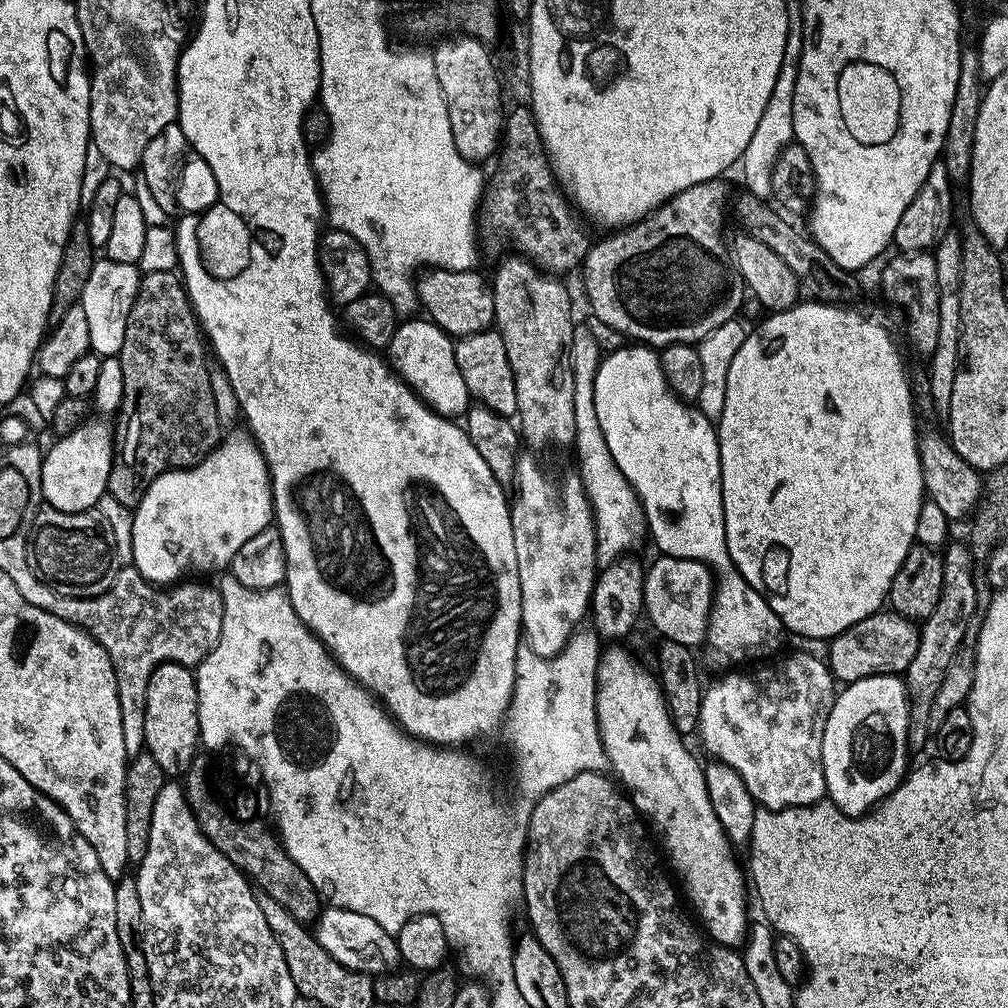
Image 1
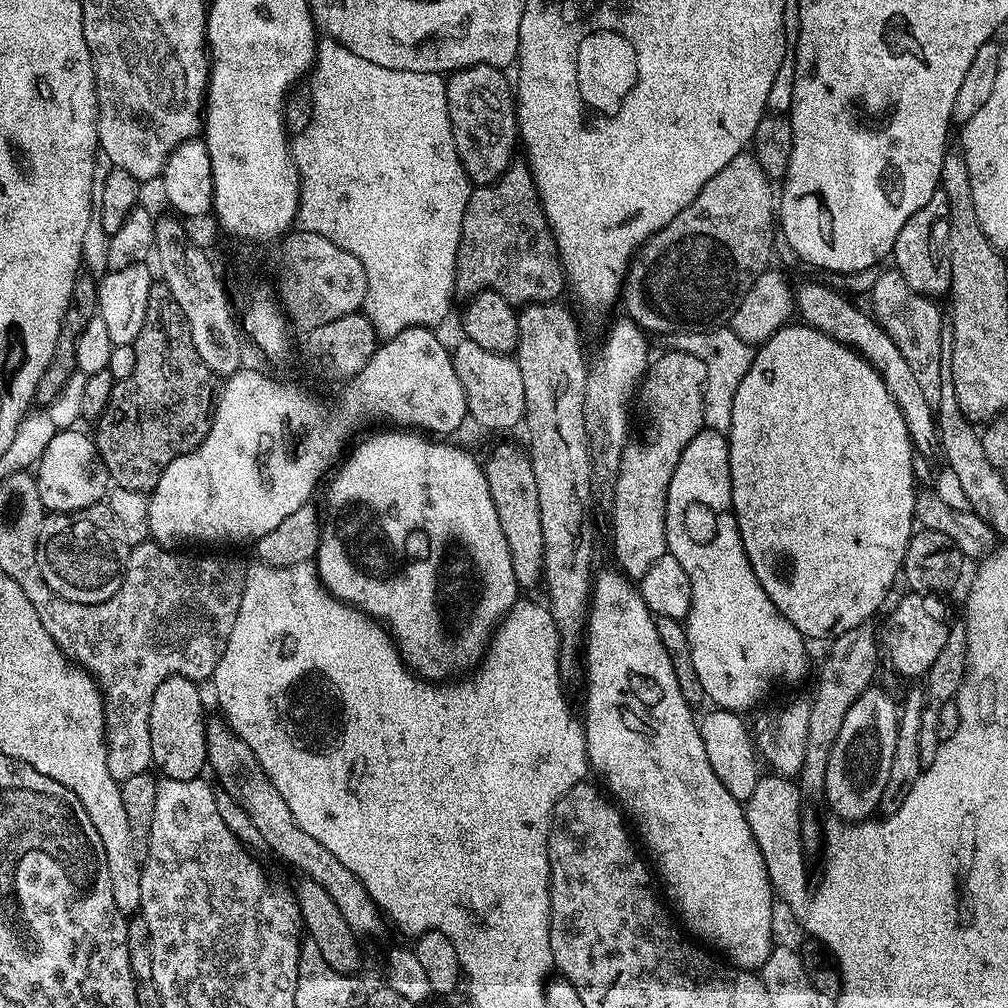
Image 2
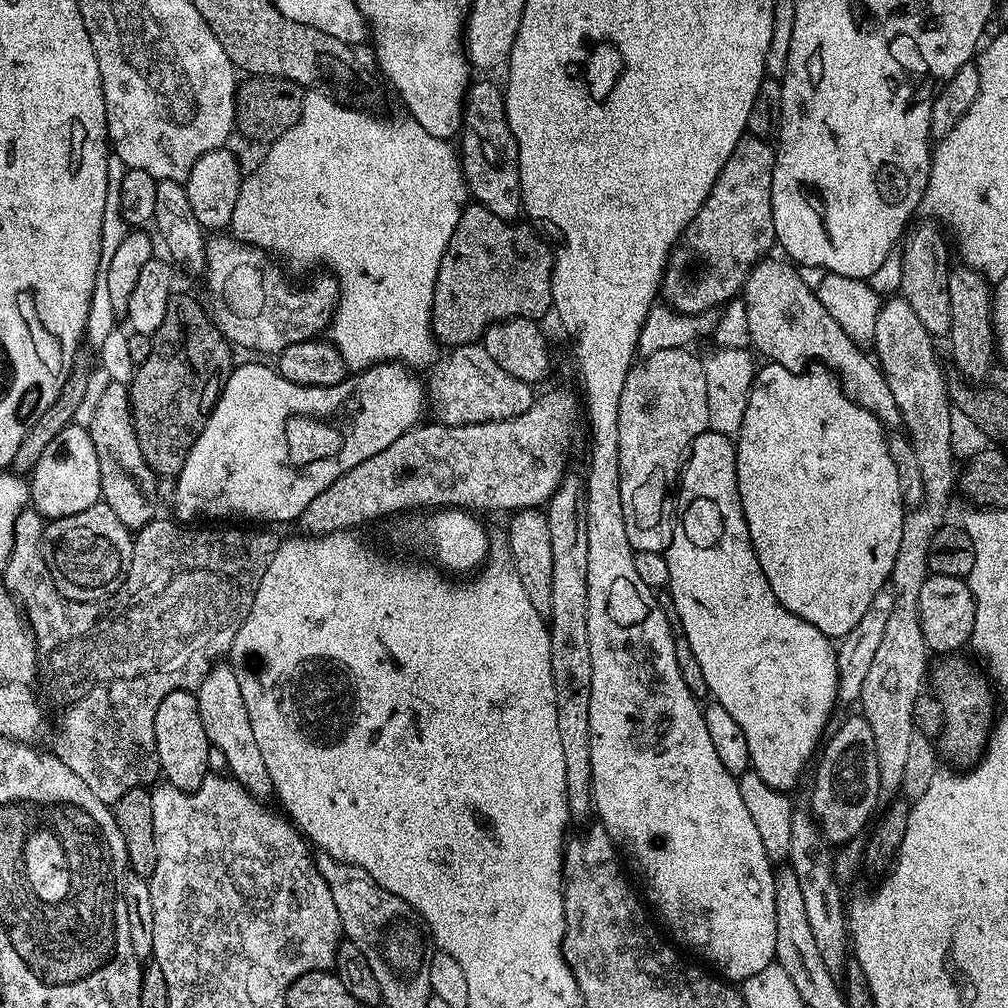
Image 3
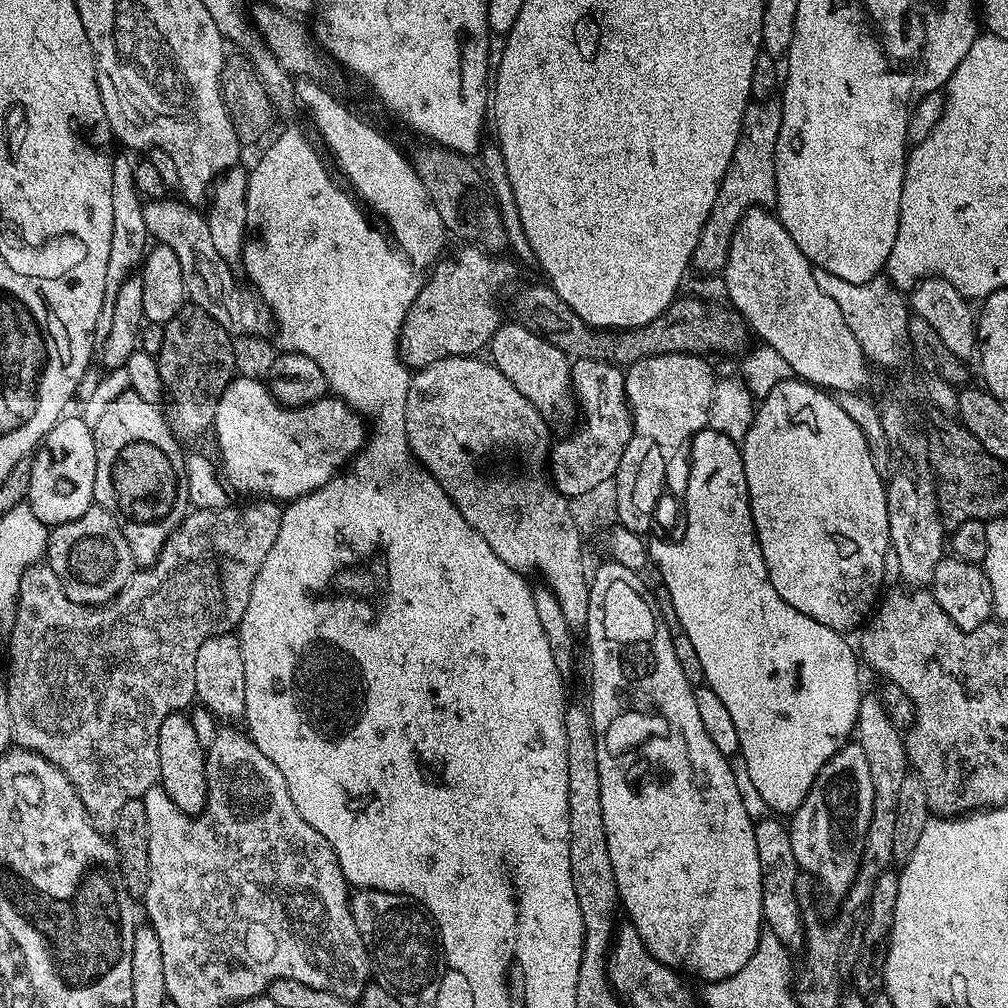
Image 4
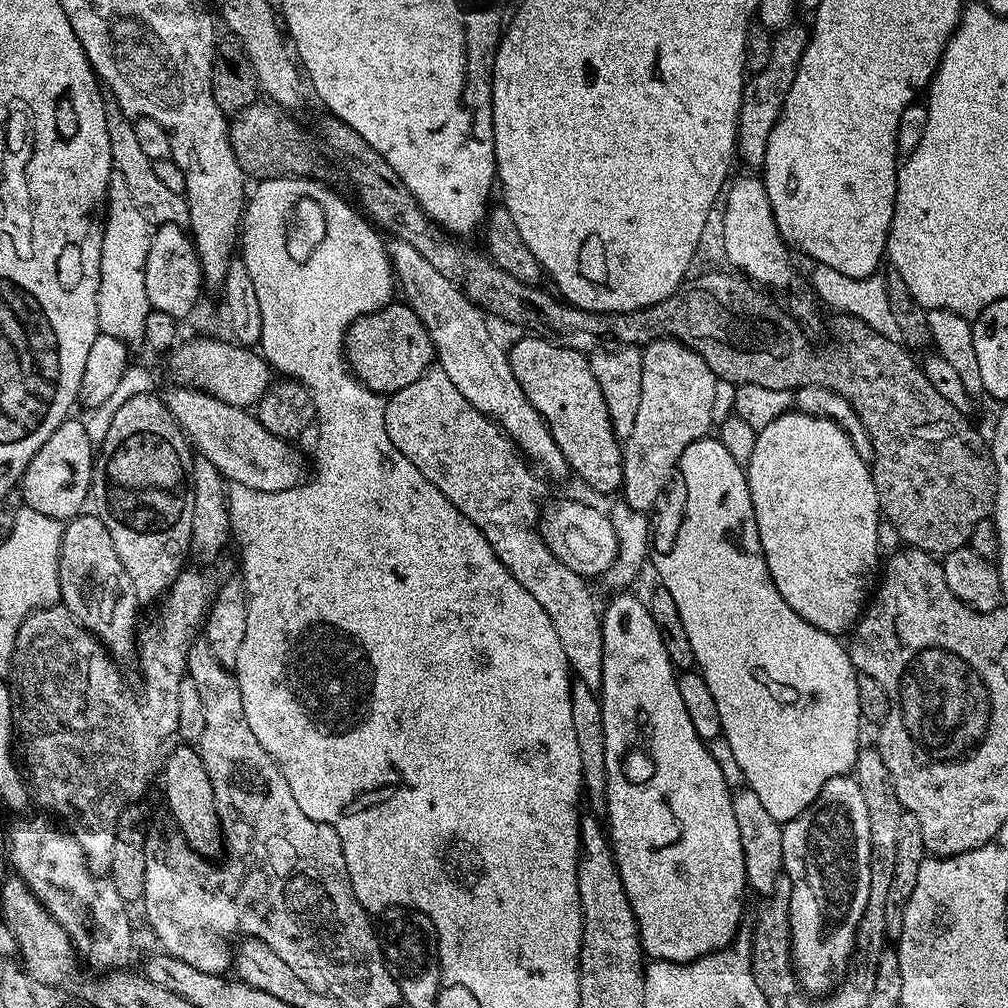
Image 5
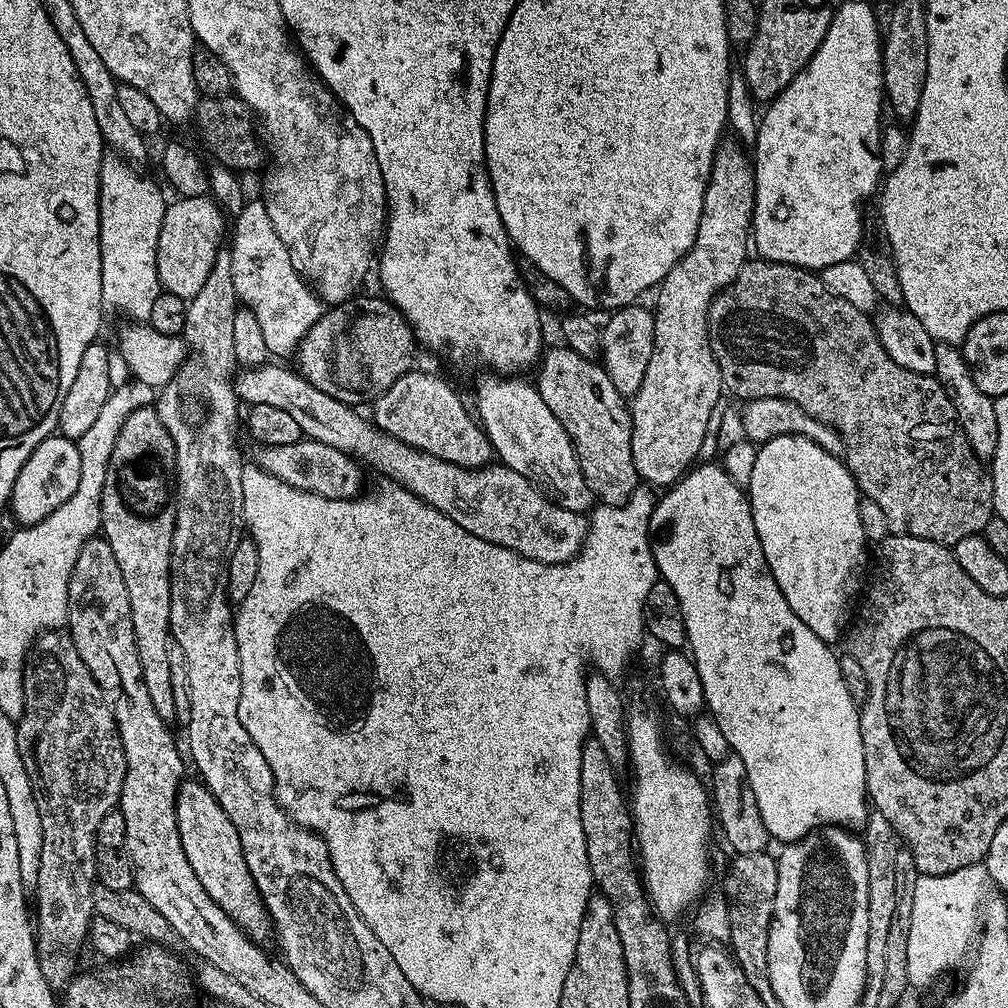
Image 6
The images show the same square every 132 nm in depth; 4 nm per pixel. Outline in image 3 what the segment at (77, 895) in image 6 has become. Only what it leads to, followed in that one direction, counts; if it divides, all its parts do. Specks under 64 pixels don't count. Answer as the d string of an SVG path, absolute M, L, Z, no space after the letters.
M29 506L29 507L27 507L27 508L25 508L25 509L24 509L24 511L22 511L22 512L20 512L20 513L19 513L19 514L18 514L18 518L17 518L17 519L16 519L16 521L15 521L15 522L14 522L14 542L13 542L13 546L12 546L12 549L11 549L11 550L10 550L10 558L9 558L9 559L8 559L8 560L7 560L7 562L6 562L6 563L4 563L4 565L3 565L3 566L2 566L2 572L4 572L4 576L2 576L2 583L3 583L3 584L5 584L5 585L6 585L6 586L7 586L7 587L8 587L8 589L9 589L9 590L10 590L10 594L11 594L11 595L12 595L12 597L13 597L13 598L15 598L15 599L16 599L16 602L17 602L17 604L19 604L19 605L20 605L20 607L21 607L21 609L22 609L22 611L23 611L23 613L24 613L24 615L25 615L25 617L26 617L26 619L27 619L27 621L28 621L28 627L29 627L29 628L31 628L31 630L32 630L32 636L33 636L33 638L35 638L35 639L36 639L36 666L37 666L37 669L38 669L38 684L39 684L39 687L40 687L40 688L41 688L41 689L42 689L42 692L43 692L43 695L44 695L44 696L45 696L45 697L46 697L46 700L47 700L47 696L46 696L46 695L48 695L48 700L49 700L49 702L50 702L50 703L52 703L52 708L53 708L53 710L54 710L54 711L56 711L56 724L57 724L57 728L56 728L56 748L55 748L55 747L54 747L54 755L56 755L56 757L57 757L57 758L59 758L59 759L60 759L60 761L61 761L61 762L63 762L63 763L64 763L64 764L65 764L65 765L66 765L66 766L70 766L70 770L74 770L74 774L78 774L78 778L82 778L82 782L86 782L86 786L90 786L90 794L94 794L94 798L98 798L98 799L99 799L99 800L100 800L100 801L102 801L102 803L103 803L103 804L107 804L107 805L109 805L109 806L112 806L112 805L115 805L115 802L116 802L116 800L117 800L117 799L118 799L118 798L122 798L122 794L126 794L126 790L134 790L134 789L135 789L135 788L148 788L148 787L149 787L149 786L152 786L152 785L155 785L155 784L156 784L156 783L157 783L157 780L158 780L158 777L159 777L159 776L160 776L160 775L161 775L161 770L160 770L160 759L159 759L159 758L158 758L158 750L157 750L157 749L156 749L156 743L155 743L155 742L154 742L154 714L158 714L158 706L162 706L162 698L166 698L166 694L170 694L170 693L171 693L171 692L173 692L173 691L174 691L174 690L195 690L195 689L197 689L197 688L199 688L199 686L200 686L200 683L201 683L201 682L202 682L202 678L206 678L206 674L207 674L207 673L208 673L208 671L210 671L210 670L211 670L211 669L212 669L212 665L213 665L213 663L214 663L214 662L216 662L216 661L219 661L219 660L220 660L220 659L221 659L221 658L224 658L224 657L227 657L227 656L228 656L228 655L229 655L229 653L231 653L231 651L232 651L232 643L233 643L233 642L234 642L234 638L235 638L235 637L236 637L236 635L237 635L237 634L238 634L238 630L239 630L239 629L240 629L240 627L241 627L241 626L242 626L242 622L243 622L243 621L244 621L244 620L245 620L245 619L246 619L246 618L247 618L247 617L248 617L248 615L249 615L249 614L250 614L250 606L254 606L254 594L255 594L255 593L256 593L256 591L257 591L257 590L258 590L258 586L259 586L259 585L260 585L260 583L261 583L261 582L262 582L262 574L266 574L266 570L267 570L267 569L268 569L268 567L269 567L269 566L270 566L270 558L274 558L274 554L275 554L275 553L276 553L276 551L278 551L278 549L279 549L279 548L280 548L280 541L281 541L281 537L280 537L280 536L279 536L279 535L277 535L277 536L275 536L275 534L274 534L274 533L272 533L272 532L275 532L275 531L272 531L272 530L264 530L264 531L268 531L268 532L255 532L255 530L254 530L254 529L252 529L252 528L255 528L255 527L252 527L252 526L244 526L244 527L248 527L248 528L192 528L192 527L196 527L196 526L181 526L181 525L180 525L180 524L179 524L179 523L177 523L177 521L176 521L176 520L175 520L175 519L172 519L172 520L173 520L173 521L172 521L172 520L160 520L160 519L161 519L161 518L153 518L153 519L151 519L151 520L149 520L149 521L148 521L148 523L147 523L147 524L145 524L145 525L144 525L144 527L143 527L143 528L141 528L141 529L139 529L139 531L137 531L137 532L136 532L136 533L135 533L135 536L134 536L134 543L133 543L133 545L132 545L132 561L131 561L131 562L130 562L130 570L129 570L129 571L128 571L128 576L127 576L127 578L126 578L126 579L125 579L125 580L124 580L124 584L123 584L123 586L122 586L122 587L120 587L120 588L119 588L119 590L117 590L117 591L116 591L116 593L115 593L115 594L114 594L114 595L113 595L113 596L105 596L105 597L104 597L104 599L102 599L102 600L71 600L71 599L70 599L70 598L66 598L66 597L65 597L65 596L64 596L64 595L63 595L63 594L62 594L62 593L60 593L60 591L59 591L59 590L58 590L58 586L54 586L54 582L53 582L53 581L52 581L52 575L51 575L51 574L50 574L50 570L49 570L49 569L48 569L48 567L47 567L47 566L46 566L46 558L45 558L45 557L44 557L44 529L45 529L45 527L46 527L46 520L45 520L45 517L43 517L43 516L41 516L41 515L40 515L40 513L39 513L39 512L37 512L37 511L36 511L36 509L35 509L35 508L33 508L33 507L31 507L31 506Z

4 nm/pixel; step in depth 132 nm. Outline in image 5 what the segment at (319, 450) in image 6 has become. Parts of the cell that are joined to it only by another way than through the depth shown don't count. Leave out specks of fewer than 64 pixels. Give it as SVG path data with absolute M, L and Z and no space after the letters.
M171 386L162 392L162 399L176 424L188 437L189 445L205 456L225 481L250 486L250 490L281 492L305 483L304 460L289 441L270 434L256 421L251 411L230 406L209 392L187 386Z

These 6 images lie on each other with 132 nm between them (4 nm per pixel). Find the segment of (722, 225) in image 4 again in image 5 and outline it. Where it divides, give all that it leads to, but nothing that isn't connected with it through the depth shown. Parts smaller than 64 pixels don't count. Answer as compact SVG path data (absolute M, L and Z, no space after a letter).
M793 22L786 28L779 29L772 37L772 53L770 54L770 66L766 70L751 73L744 81L742 90L742 102L740 103L740 113L738 114L738 126L736 127L736 156L744 164L749 164L749 169L756 170L763 165L766 158L766 146L770 142L770 130L778 122L782 114L782 106L786 102L786 94L790 94L790 86L794 86L794 78L798 74L798 65L802 54L808 45L809 29L804 28L799 22Z

